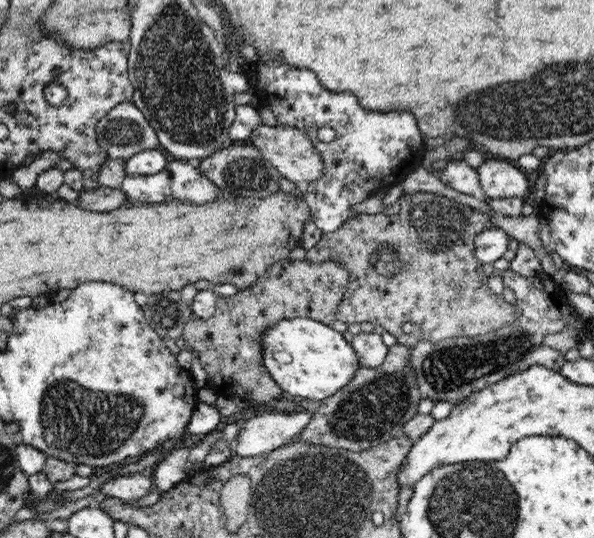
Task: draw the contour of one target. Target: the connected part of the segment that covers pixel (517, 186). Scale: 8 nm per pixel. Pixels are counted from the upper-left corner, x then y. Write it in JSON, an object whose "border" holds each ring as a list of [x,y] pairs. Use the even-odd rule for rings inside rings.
{"border":[[[489,156],[476,171],[486,197],[522,197],[529,189],[522,172],[496,156]]]}

